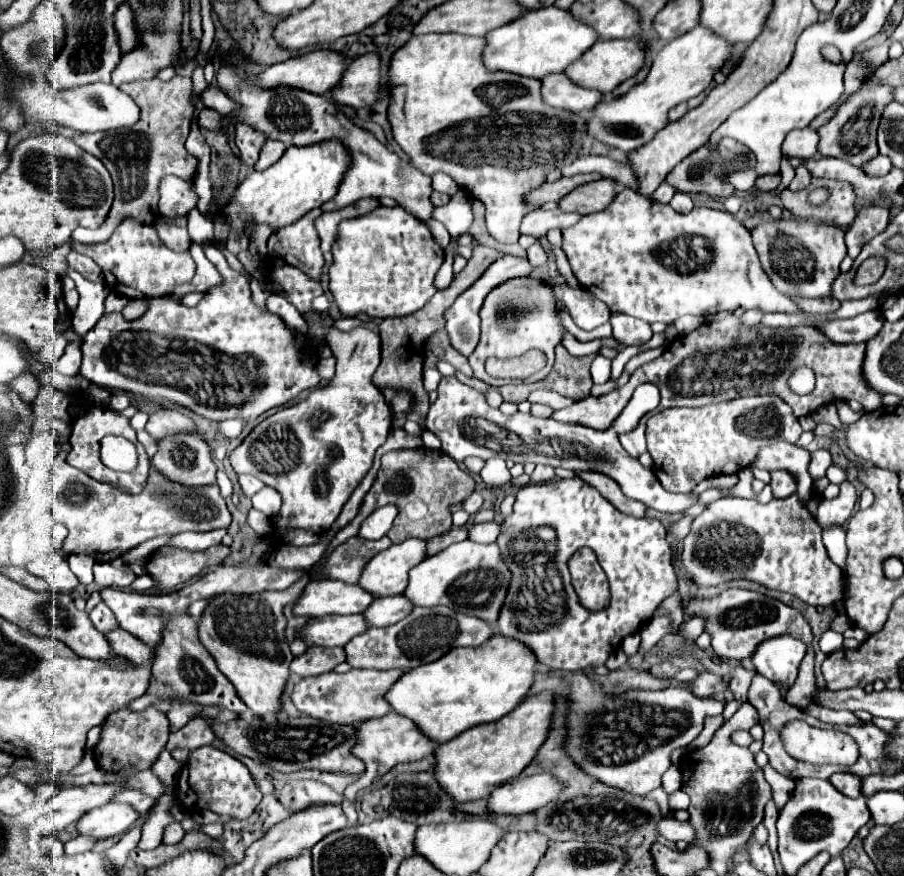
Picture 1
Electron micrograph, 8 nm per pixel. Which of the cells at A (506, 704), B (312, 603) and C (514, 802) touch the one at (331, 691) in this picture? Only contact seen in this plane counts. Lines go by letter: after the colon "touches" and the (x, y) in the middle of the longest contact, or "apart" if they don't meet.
A: touches (387, 691)
B: apart
C: apart

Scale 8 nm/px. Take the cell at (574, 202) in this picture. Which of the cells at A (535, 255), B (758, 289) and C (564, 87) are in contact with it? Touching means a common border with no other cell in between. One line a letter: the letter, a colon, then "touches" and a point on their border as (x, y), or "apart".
A: apart
B: touches (604, 208)
C: apart

